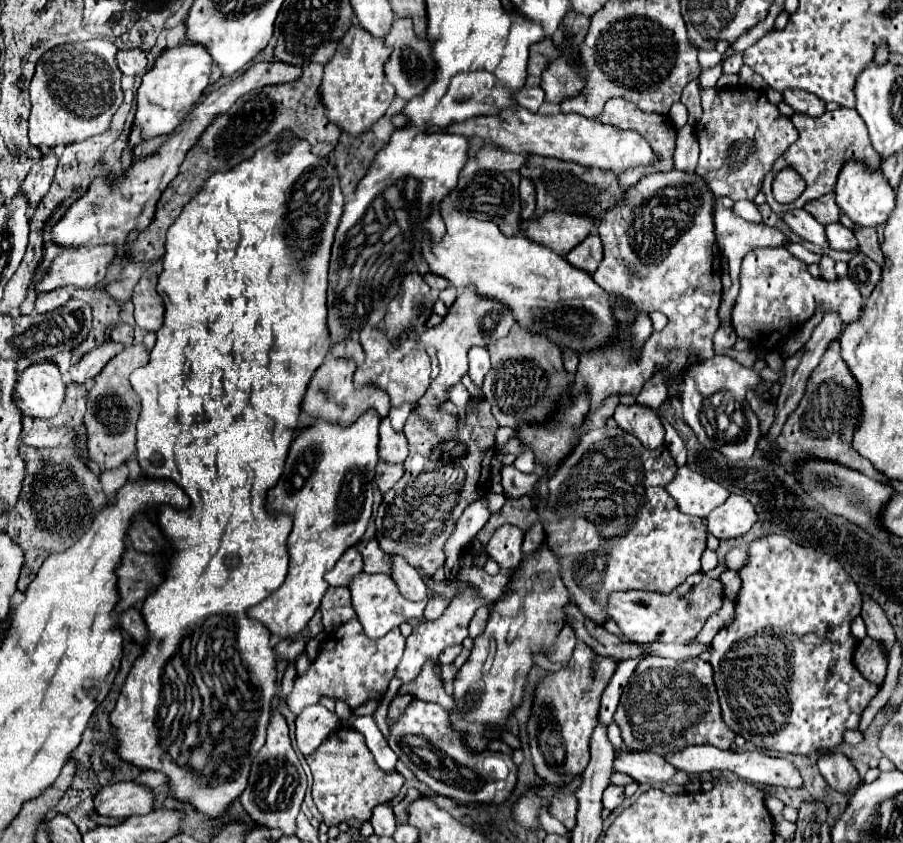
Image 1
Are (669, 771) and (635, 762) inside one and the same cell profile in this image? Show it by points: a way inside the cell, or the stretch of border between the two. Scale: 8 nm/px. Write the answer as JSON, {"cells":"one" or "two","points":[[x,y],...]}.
{"cells":"one","points":[[665,774]]}

